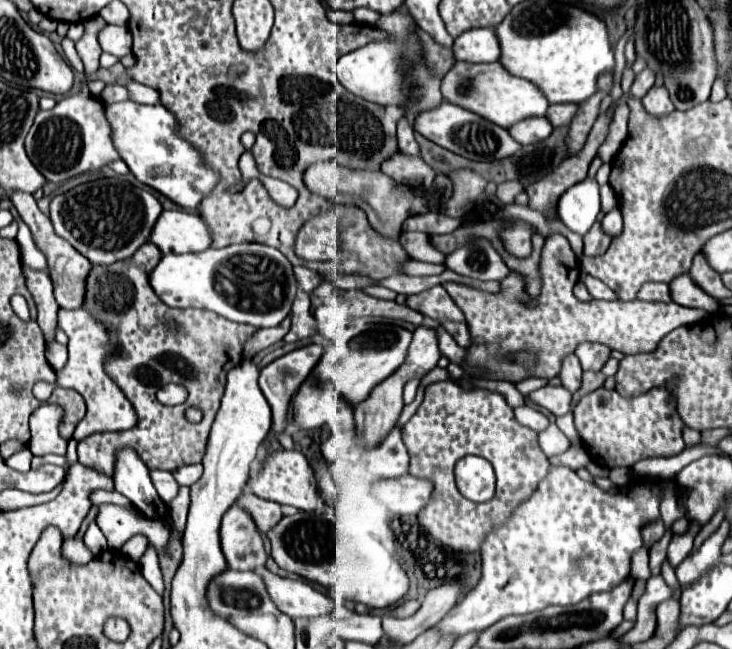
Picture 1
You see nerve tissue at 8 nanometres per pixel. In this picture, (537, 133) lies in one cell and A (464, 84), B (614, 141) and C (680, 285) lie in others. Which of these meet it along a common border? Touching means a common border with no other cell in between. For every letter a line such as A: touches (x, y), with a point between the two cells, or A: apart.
A: touches (523, 119)
B: apart
C: apart

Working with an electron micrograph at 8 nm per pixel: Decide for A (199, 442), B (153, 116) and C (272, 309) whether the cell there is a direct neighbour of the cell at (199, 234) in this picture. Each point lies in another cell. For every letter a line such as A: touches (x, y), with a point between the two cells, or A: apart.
A: touches (156, 247)
B: touches (188, 209)
C: touches (186, 252)

